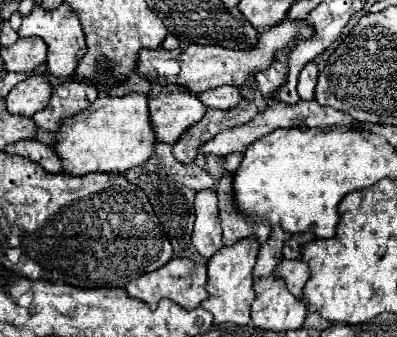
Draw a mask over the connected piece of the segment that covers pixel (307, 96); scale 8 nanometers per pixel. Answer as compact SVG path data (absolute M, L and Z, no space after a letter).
M314 62L306 64L306 68L300 72L300 82L298 82L298 96L302 100L312 100L314 98L316 78L318 78L318 66Z

